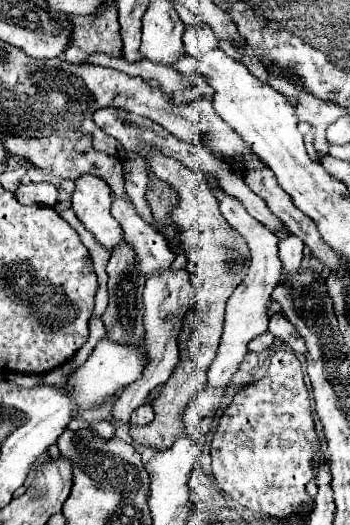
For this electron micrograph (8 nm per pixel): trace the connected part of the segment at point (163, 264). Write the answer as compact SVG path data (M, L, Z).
M114 197L112 215L120 221L126 241L138 253L144 275L150 277L154 269L166 269L172 265L176 255L172 253L170 243L162 235L158 235L158 231L136 213L130 199L126 201L126 199Z

